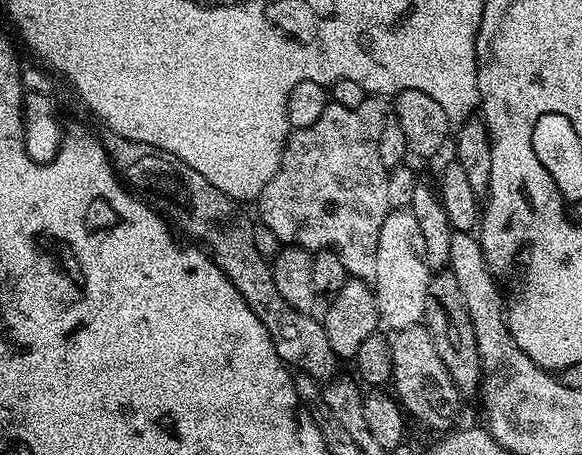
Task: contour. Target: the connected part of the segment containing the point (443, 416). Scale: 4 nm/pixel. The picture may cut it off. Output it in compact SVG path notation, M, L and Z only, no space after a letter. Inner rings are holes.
M425 323L401 329L395 336L398 337L393 337L390 345L393 395L403 409L420 423L430 428L453 429L458 420L460 393L452 382L452 374L448 374L444 362L440 362L440 354L436 354L436 346Z

